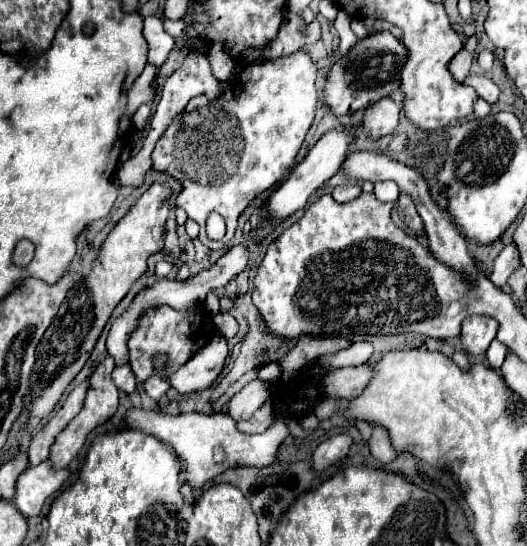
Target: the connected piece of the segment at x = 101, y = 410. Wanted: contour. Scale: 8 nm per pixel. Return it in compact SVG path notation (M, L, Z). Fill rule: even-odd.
M105 357L103 361L97 363L97 367L93 369L91 377L89 377L89 391L87 391L87 397L85 397L85 403L83 403L83 409L71 419L71 423L57 435L55 443L51 445L51 453L49 453L49 461L51 461L51 467L53 469L65 469L71 459L81 451L81 447L85 445L85 439L87 435L101 423L105 423L117 409L119 405L119 391L111 379L111 371L113 371L115 363L111 357Z

